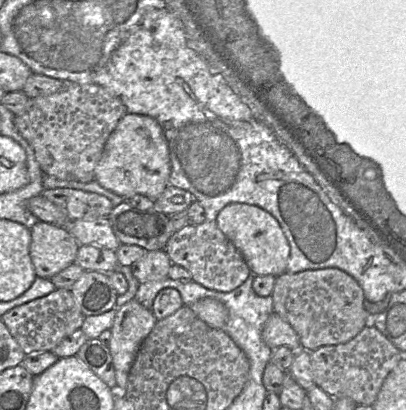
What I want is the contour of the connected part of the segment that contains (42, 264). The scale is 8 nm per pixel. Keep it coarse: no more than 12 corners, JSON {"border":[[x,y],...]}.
{"border":[[38,221],[29,253],[36,276],[74,263],[80,244],[66,228]]}

